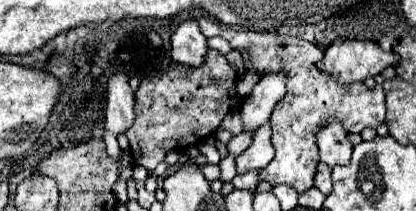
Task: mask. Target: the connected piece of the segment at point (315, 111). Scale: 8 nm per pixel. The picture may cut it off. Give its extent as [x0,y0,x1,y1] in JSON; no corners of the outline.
[198,17,386,193]

